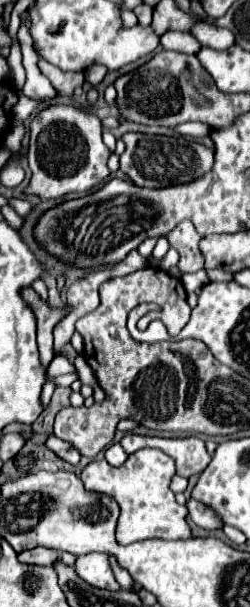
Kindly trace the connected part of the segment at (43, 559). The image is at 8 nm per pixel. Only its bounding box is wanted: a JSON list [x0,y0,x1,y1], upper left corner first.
[18,547,58,565]

